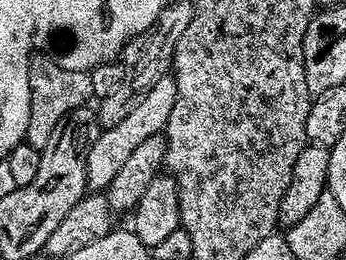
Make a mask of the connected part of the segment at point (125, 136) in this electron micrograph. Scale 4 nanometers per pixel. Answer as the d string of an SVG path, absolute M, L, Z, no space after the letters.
M172 75L159 78L151 90L147 90L147 98L143 98L123 118L123 122L117 123L116 126L104 129L95 138L91 150L87 154L87 178L89 179L88 187L93 190L104 190L111 186L111 178L119 174L119 169L126 164L130 154L138 148L147 138L164 133L167 122L171 118L171 109L175 107L175 94L177 87L173 81Z

